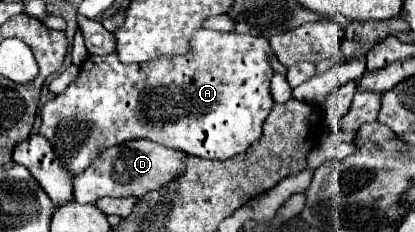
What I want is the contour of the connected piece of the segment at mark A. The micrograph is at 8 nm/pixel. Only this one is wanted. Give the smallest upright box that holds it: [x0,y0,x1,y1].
[38,28,274,178]

